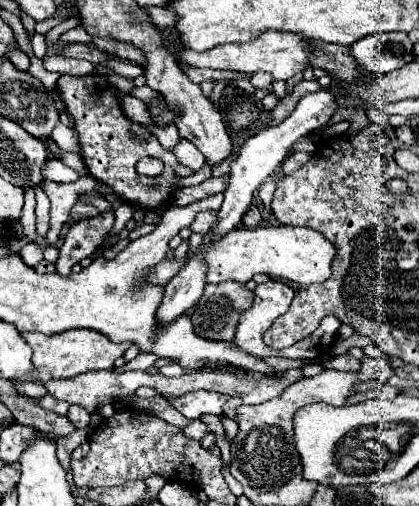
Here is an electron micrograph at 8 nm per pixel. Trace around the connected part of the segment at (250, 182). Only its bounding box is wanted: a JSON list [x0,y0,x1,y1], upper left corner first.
[203,89,337,245]

